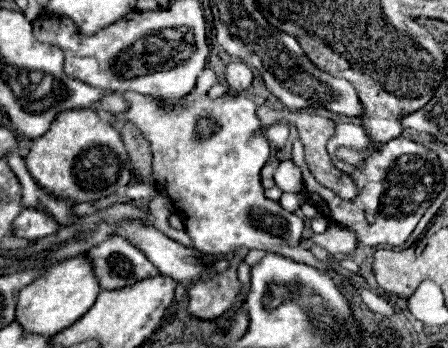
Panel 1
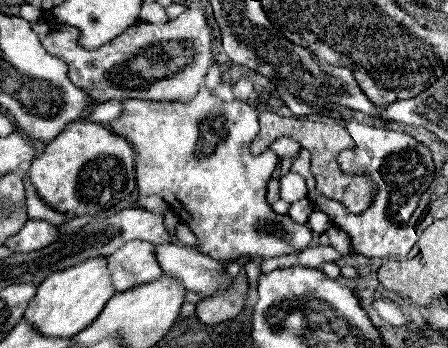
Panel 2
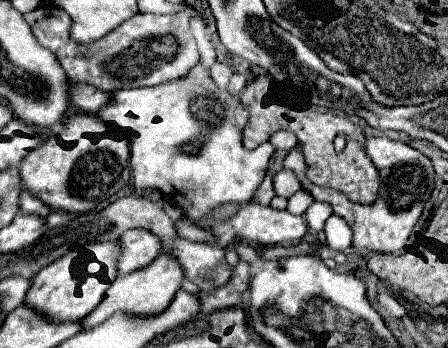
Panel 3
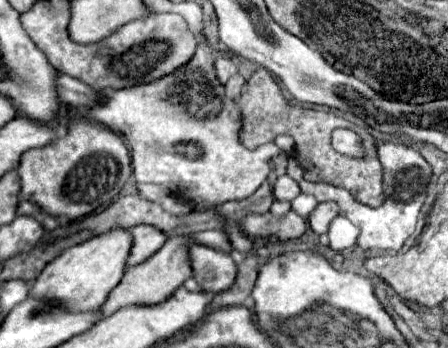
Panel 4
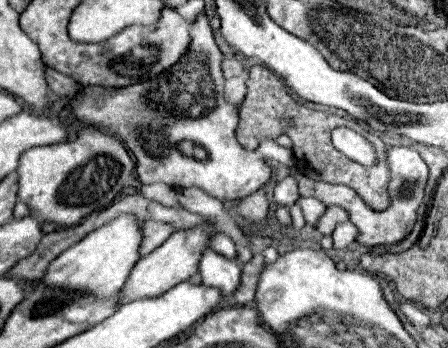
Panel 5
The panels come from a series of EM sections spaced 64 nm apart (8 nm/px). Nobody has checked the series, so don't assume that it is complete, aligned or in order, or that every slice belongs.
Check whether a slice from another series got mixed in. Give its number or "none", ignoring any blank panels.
none

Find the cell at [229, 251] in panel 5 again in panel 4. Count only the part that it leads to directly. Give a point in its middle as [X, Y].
[217, 240]

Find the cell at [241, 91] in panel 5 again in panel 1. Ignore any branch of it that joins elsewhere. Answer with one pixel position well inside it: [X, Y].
[238, 76]

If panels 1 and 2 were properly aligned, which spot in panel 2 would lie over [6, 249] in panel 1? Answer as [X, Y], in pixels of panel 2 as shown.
[11, 258]

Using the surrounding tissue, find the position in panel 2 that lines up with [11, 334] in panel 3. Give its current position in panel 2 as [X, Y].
[16, 343]

